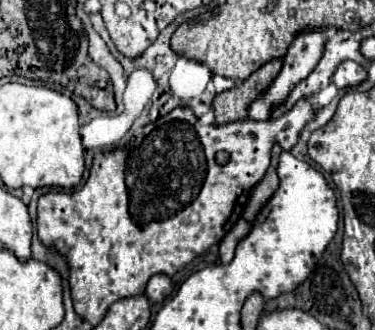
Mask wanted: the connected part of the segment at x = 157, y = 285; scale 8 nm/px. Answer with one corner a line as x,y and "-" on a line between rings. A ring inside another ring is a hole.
165,274
153,276
153,278
149,280
149,284
147,284
147,290
145,290
145,294
147,294
147,298
149,298
151,302
163,302
165,298
171,296
171,292
173,292
171,280
169,280

